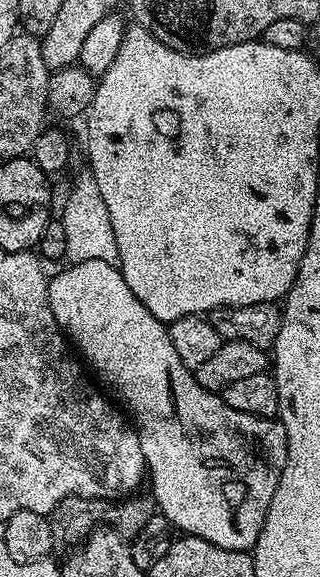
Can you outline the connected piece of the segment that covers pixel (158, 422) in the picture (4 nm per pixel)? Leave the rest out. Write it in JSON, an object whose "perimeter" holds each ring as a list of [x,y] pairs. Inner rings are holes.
{"perimeter":[[[85,260],[68,265],[55,278],[47,283],[49,292],[49,304],[53,316],[57,320],[60,330],[72,343],[79,345],[78,353],[91,361],[91,366],[123,397],[122,405],[133,423],[135,431],[139,434],[141,452],[147,461],[147,474],[149,475],[150,493],[154,495],[158,513],[164,514],[175,530],[179,529],[184,535],[209,540],[209,544],[217,544],[217,548],[229,548],[230,550],[254,551],[257,540],[261,536],[261,528],[265,524],[265,516],[269,512],[269,500],[273,500],[273,492],[277,492],[277,484],[281,480],[281,472],[287,463],[287,437],[282,422],[270,418],[258,418],[249,412],[237,412],[237,408],[229,408],[225,400],[215,390],[207,390],[195,379],[192,367],[187,366],[177,356],[177,348],[173,348],[173,340],[169,336],[167,326],[133,296],[133,288],[125,284],[123,274],[118,265],[110,266],[105,260]]]}

